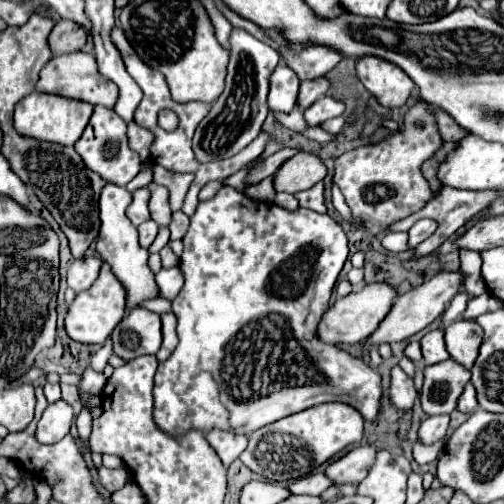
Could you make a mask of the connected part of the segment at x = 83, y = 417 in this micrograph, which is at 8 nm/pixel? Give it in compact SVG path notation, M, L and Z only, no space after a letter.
M82 409L78 419L76 419L76 427L78 427L78 433L80 433L80 441L88 443L90 439L90 427L92 427L92 415L88 413L88 409Z

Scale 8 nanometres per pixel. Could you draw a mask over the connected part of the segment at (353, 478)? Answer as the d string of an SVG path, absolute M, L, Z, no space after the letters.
M370 445L356 447L346 455L342 455L338 461L330 463L324 475L332 481L332 485L360 483L366 477L370 465L374 463L374 455L376 455L376 449Z

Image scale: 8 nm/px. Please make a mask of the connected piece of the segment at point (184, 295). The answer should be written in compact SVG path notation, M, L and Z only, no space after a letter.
M222 187L212 199L200 201L196 213L190 217L190 227L188 227L188 233L184 235L182 243L184 243L184 253L180 257L180 269L184 273L184 287L178 293L178 297L172 301L172 311L178 319L180 343L174 349L174 353L168 357L168 361L158 365L156 385L154 385L154 421L162 431L172 433L172 435L182 435L190 429L210 431L214 427L220 427L220 429L232 429L238 433L252 433L252 431L256 431L268 423L274 423L282 417L288 417L292 413L298 413L298 411L304 411L308 407L328 403L328 401L348 403L348 405L356 407L366 421L376 421L380 407L382 407L380 375L374 369L370 369L362 359L344 353L336 345L326 345L316 339L316 325L322 319L324 309L330 307L328 301L330 301L336 277L342 271L344 261L348 257L346 233L330 215L322 215L322 213L316 213L310 209L286 211L274 203L256 201L256 199L250 199L246 193Z

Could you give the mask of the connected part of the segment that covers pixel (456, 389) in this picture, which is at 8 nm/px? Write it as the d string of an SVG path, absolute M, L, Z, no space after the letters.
M452 359L426 367L420 395L422 409L436 409L436 411L424 411L424 413L450 415L456 409L458 397L462 395L462 389L468 381L470 381L470 371Z

